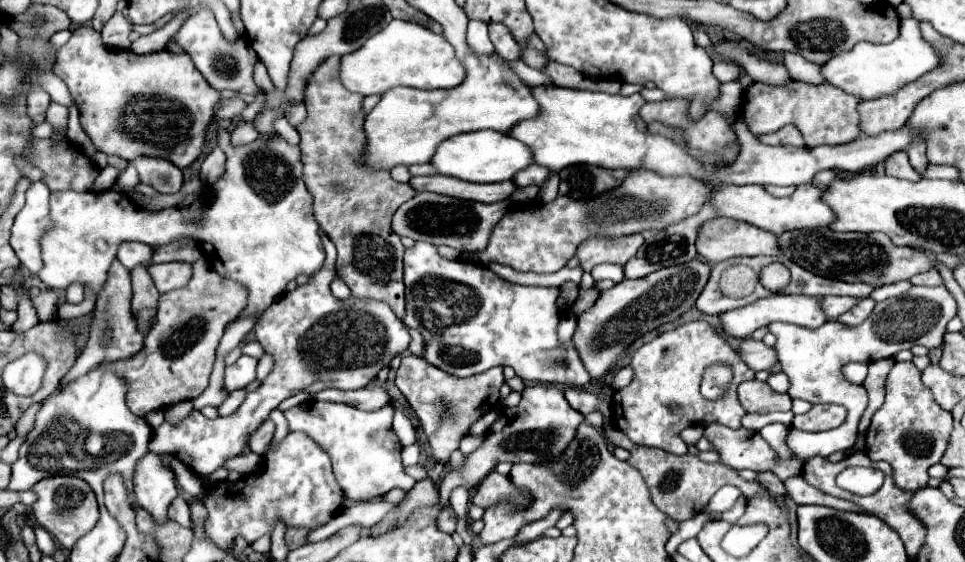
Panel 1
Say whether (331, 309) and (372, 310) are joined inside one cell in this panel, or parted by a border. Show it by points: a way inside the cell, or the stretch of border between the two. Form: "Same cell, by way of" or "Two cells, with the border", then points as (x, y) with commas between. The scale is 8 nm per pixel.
Same cell, by way of (351, 307)

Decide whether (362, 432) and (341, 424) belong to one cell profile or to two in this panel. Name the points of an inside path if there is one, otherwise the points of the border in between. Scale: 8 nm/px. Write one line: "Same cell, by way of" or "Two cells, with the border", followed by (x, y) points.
Same cell, by way of (351, 427)

